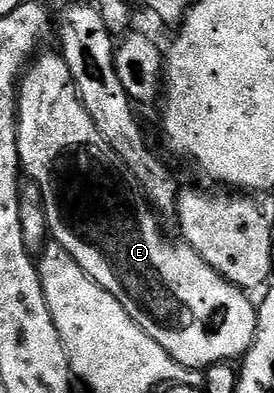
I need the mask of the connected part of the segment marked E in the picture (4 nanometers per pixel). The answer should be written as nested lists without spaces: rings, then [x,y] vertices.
[[[37,54],[33,58],[18,84],[16,140],[18,141],[18,153],[20,154],[20,165],[23,174],[31,182],[41,187],[45,217],[48,220],[47,230],[50,232],[51,238],[58,245],[62,245],[62,249],[66,249],[66,253],[70,253],[70,257],[74,257],[74,261],[78,261],[80,268],[98,285],[102,285],[102,289],[106,289],[106,293],[114,296],[122,305],[122,309],[126,309],[126,313],[130,313],[132,320],[150,337],[154,337],[154,341],[158,341],[158,345],[162,345],[162,349],[166,349],[166,353],[170,353],[170,357],[174,357],[174,361],[178,361],[187,367],[207,369],[215,364],[236,361],[247,355],[252,347],[252,342],[256,339],[256,324],[258,322],[258,307],[255,302],[251,303],[248,300],[251,299],[249,292],[234,286],[230,281],[226,281],[226,277],[222,277],[214,268],[206,265],[206,261],[202,261],[202,257],[191,245],[183,241],[171,243],[160,232],[161,220],[148,204],[144,190],[140,188],[140,184],[135,179],[129,176],[127,167],[121,164],[119,157],[114,153],[114,149],[108,146],[106,137],[102,137],[102,133],[98,133],[98,125],[94,125],[94,121],[90,119],[90,113],[86,113],[86,109],[80,100],[80,94],[76,91],[74,81],[70,77],[70,69],[66,65],[63,54],[44,54]]]

